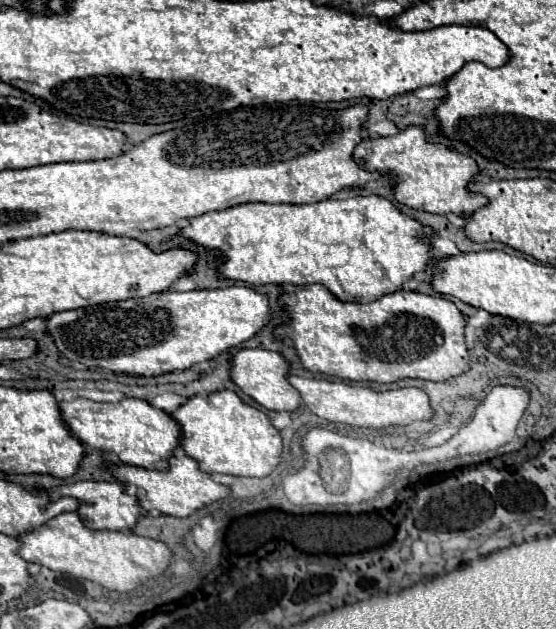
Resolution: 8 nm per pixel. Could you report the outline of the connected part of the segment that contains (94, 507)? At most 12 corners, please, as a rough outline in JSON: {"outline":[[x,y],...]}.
{"outline":[[78,481],[46,491],[70,495],[88,529],[130,531],[142,515],[116,481]]}

